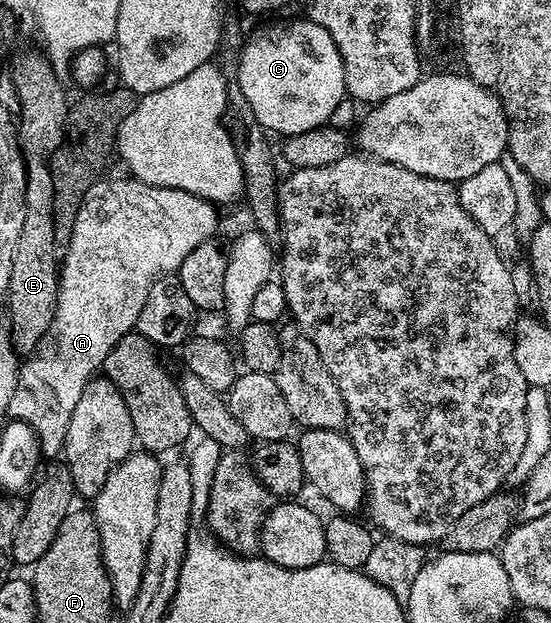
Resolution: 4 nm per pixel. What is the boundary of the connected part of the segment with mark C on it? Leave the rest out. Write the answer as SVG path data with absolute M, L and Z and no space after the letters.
M299 16L296 22L275 22L272 26L263 26L248 42L246 39L239 54L237 81L248 107L253 108L253 116L257 116L264 130L278 136L303 134L306 130L328 125L347 94L343 58L337 44L333 44L333 36L303 16Z

